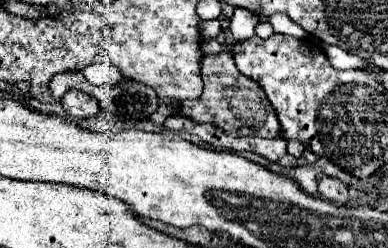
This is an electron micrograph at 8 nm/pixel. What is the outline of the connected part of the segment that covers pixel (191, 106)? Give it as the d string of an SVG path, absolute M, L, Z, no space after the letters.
M230 52L210 54L202 58L200 76L204 82L204 92L196 100L184 100L180 106L180 112L190 116L194 122L212 122L216 128L220 128L224 134L230 136L264 136L264 138L278 138L280 136L280 124L278 118L264 96L262 88L238 72L234 58Z

